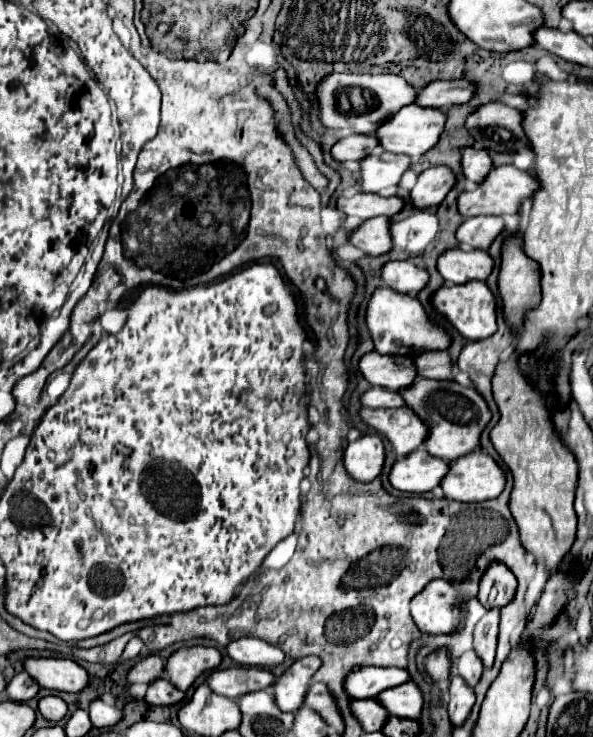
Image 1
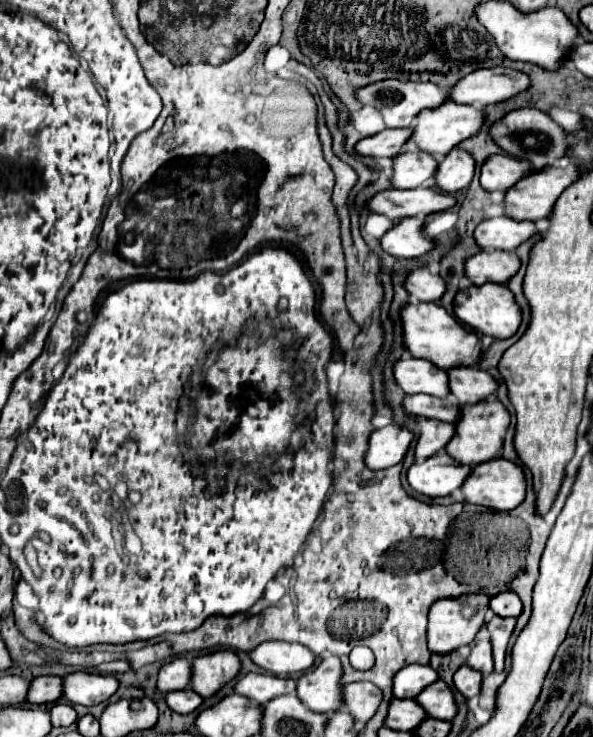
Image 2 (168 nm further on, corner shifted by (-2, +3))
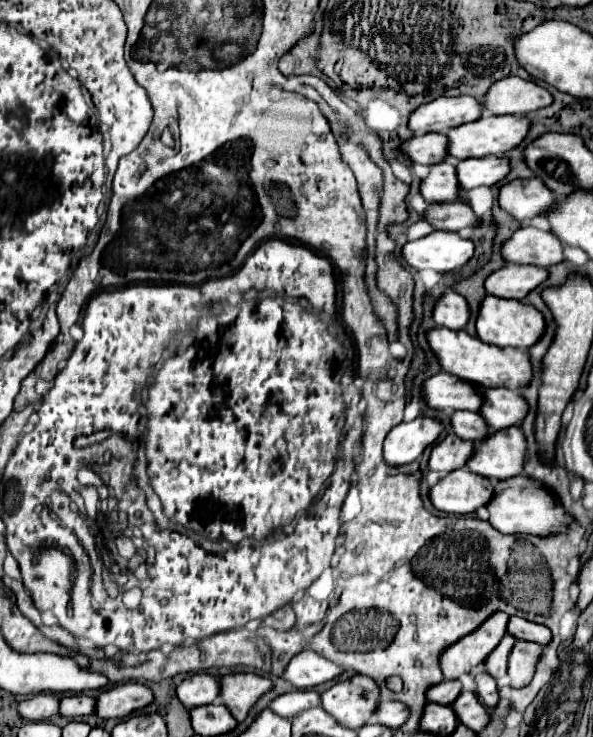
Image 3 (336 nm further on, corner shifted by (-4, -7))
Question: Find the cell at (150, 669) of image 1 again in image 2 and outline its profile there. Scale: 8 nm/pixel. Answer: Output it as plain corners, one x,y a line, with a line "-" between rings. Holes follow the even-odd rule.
173,659
171,663
165,663
159,669
157,691
165,693
165,691
173,691
173,689
185,689
185,687
189,687
189,675
191,675
189,661

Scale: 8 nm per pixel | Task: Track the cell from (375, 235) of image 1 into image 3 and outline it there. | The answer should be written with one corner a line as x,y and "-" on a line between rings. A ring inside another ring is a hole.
433,231
431,235
409,241
403,247
405,261
415,269
433,269
447,273
463,267
473,257
475,245
471,239
463,239
459,233

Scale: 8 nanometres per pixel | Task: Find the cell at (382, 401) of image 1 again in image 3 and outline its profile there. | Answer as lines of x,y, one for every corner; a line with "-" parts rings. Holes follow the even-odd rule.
457,411
451,417
453,431
465,439
465,441
481,441
489,435
487,423
483,423
483,417
473,411

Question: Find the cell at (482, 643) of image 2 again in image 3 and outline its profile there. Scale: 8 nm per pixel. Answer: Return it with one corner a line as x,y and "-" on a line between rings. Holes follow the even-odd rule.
507,633
503,637
503,641
499,643
499,647
487,657
485,665
487,665
487,673
495,679
501,679
507,675
507,659
509,659
509,653
511,653
511,647
515,645
515,635

